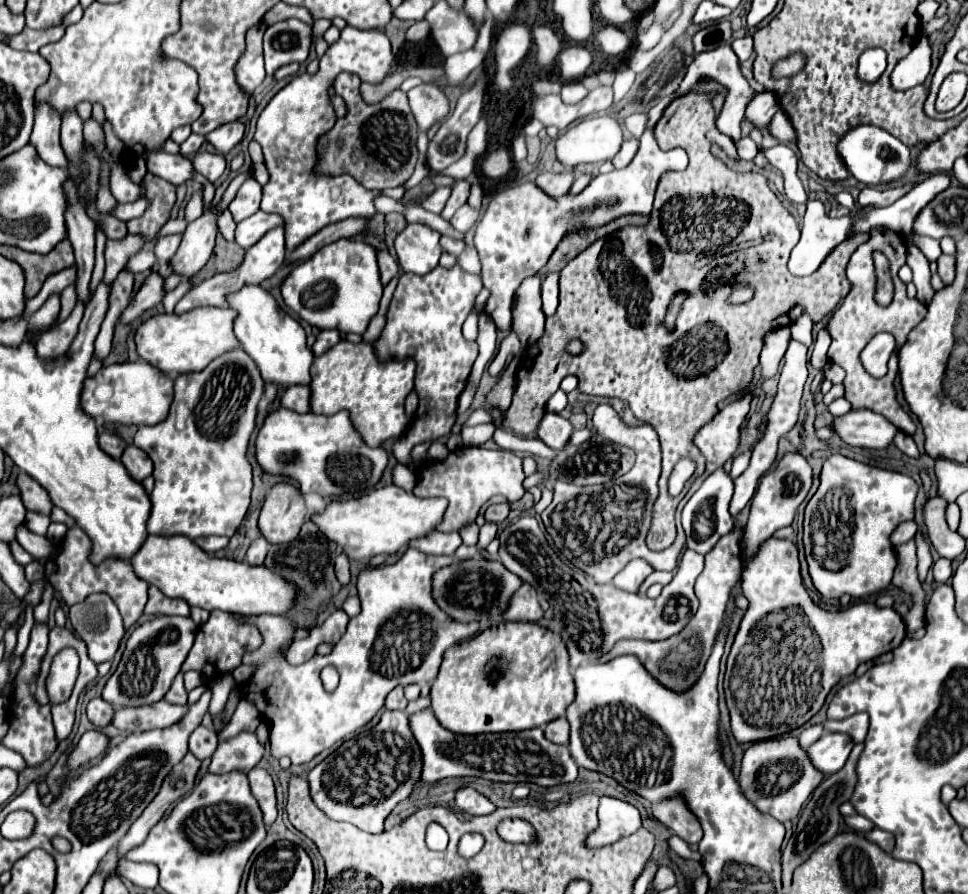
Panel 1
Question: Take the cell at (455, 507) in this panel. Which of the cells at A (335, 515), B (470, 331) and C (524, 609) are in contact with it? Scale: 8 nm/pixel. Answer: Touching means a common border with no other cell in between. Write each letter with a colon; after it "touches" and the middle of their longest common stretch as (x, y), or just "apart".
A: touches (435, 496)
B: apart
C: apart

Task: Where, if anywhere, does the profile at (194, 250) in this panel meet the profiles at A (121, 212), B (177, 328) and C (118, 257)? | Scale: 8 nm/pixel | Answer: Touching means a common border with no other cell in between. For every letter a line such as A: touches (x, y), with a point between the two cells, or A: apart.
A: apart
B: apart
C: apart

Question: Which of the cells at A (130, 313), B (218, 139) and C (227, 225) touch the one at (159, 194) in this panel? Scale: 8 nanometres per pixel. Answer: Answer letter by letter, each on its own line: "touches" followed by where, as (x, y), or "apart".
A: apart
B: apart
C: apart

